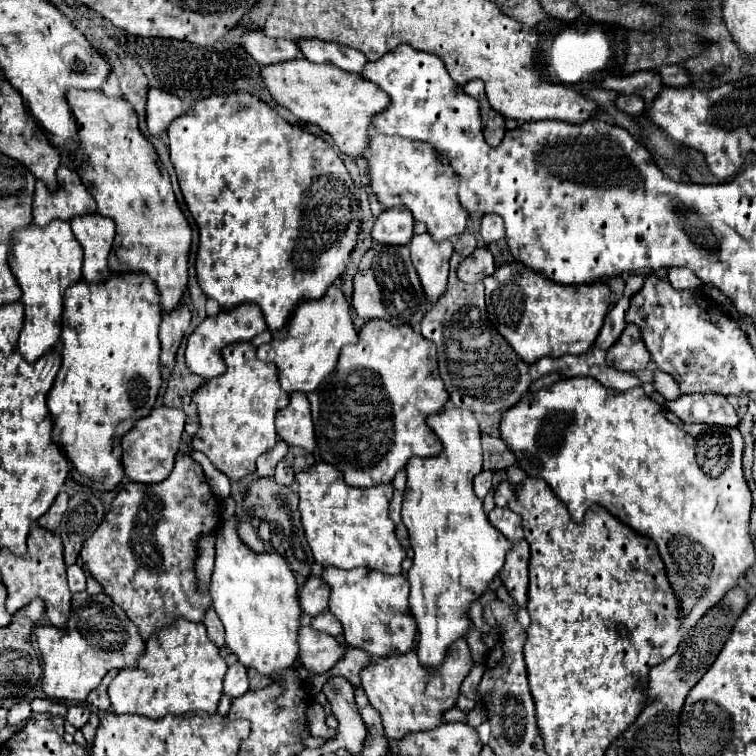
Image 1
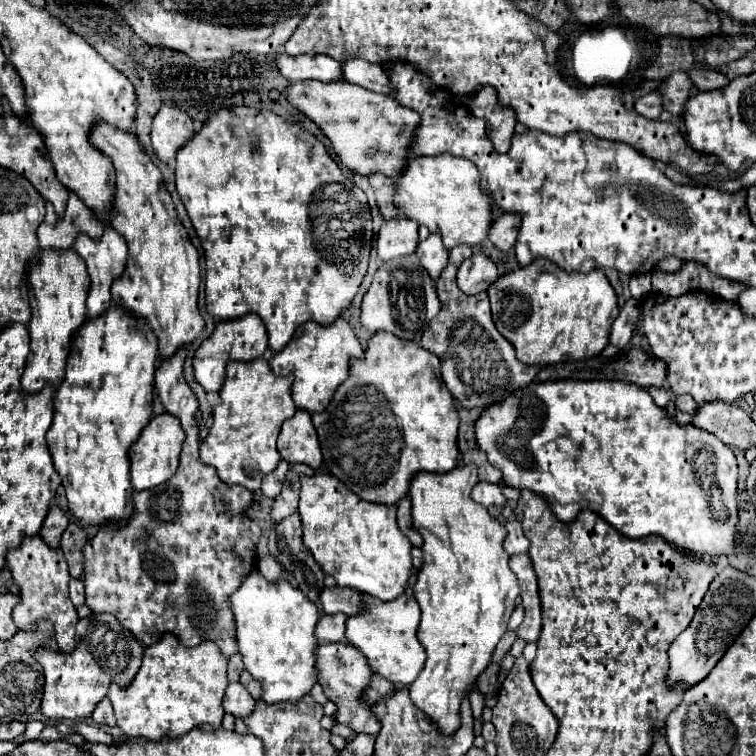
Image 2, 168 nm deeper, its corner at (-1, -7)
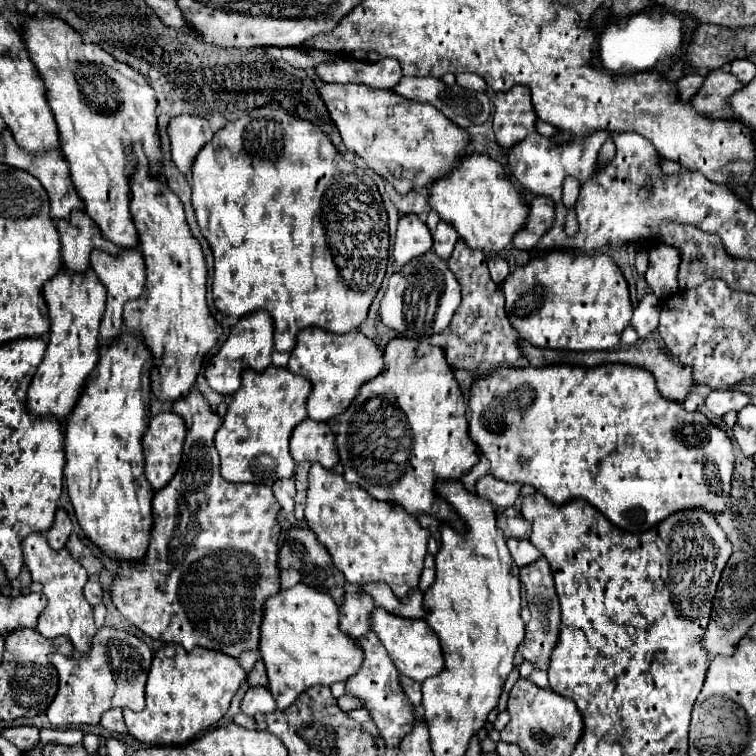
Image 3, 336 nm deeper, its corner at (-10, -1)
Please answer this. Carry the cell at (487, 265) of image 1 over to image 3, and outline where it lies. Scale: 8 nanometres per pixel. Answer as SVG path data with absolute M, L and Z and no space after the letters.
M491 257L491 259L489 259L489 273L491 273L491 279L493 279L497 285L501 285L501 283L507 279L507 275L509 275L509 265L507 265L507 261L501 259L501 257Z

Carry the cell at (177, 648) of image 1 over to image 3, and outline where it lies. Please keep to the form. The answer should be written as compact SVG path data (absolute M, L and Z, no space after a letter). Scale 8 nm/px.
M163 645L155 657L147 677L147 705L141 713L123 711L129 735L147 745L185 745L195 737L211 729L225 717L233 695L245 681L245 671L237 659L211 651L205 647L193 647L185 651L179 645Z

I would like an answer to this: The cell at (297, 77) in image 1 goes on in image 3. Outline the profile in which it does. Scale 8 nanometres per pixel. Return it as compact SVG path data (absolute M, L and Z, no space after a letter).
M323 85L319 89L333 123L337 125L343 145L363 157L367 165L387 179L397 193L407 195L415 189L429 187L439 175L455 169L471 135L455 127L439 109L429 103L409 101L395 91L377 91L363 85Z

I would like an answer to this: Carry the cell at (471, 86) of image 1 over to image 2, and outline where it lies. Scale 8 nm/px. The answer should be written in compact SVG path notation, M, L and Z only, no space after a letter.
M482 87L468 99L470 113L486 121L486 133L494 145L496 153L506 153L510 149L510 139L516 125L516 113L508 107L498 105L496 91L492 87Z

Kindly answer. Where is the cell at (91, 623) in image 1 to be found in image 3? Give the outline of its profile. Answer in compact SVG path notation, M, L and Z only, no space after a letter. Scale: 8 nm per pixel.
M103 627L93 637L93 645L87 655L79 659L65 657L61 653L49 655L59 673L59 691L47 709L47 717L53 727L65 729L69 725L97 725L101 715L109 709L143 711L145 707L145 681L153 661L151 649L133 633Z

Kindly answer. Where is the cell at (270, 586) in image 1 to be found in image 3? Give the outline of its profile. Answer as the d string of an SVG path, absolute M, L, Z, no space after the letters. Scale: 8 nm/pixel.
M297 583L291 589L279 591L265 603L259 651L267 667L269 691L273 693L279 709L287 709L303 691L311 687L317 687L317 685L331 687L337 681L347 681L351 675L359 671L363 663L363 649L359 647L357 639L339 629L339 607L331 599L331 595L323 595L321 591L315 591L303 583Z

